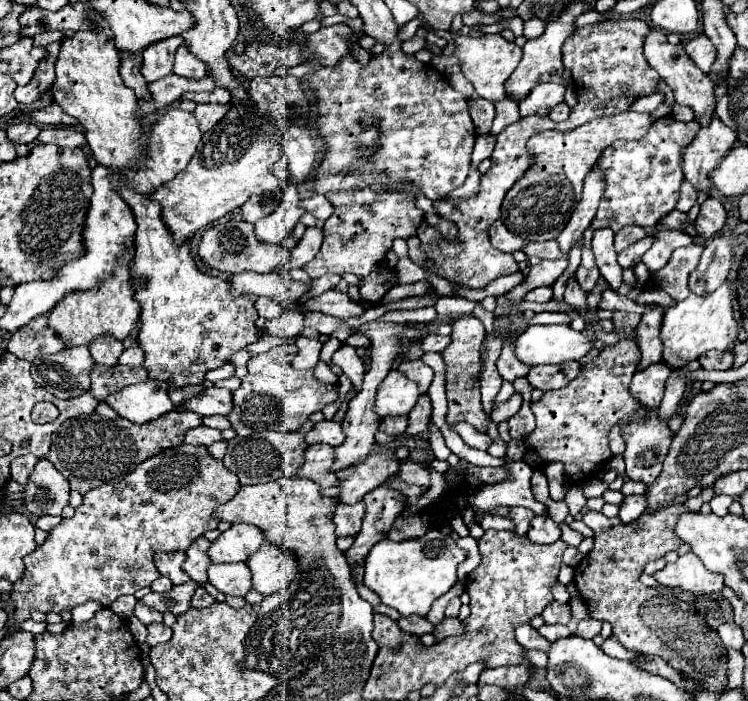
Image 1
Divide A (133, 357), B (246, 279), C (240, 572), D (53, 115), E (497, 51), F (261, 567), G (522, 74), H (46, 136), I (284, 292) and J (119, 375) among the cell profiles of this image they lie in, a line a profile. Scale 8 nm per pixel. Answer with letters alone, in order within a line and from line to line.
A
B I
C
D
E
F
G
H
J

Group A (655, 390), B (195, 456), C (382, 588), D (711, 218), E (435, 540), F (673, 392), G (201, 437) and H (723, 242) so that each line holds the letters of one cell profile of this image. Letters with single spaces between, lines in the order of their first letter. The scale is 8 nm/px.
A
B
C E
D
F
G
H

